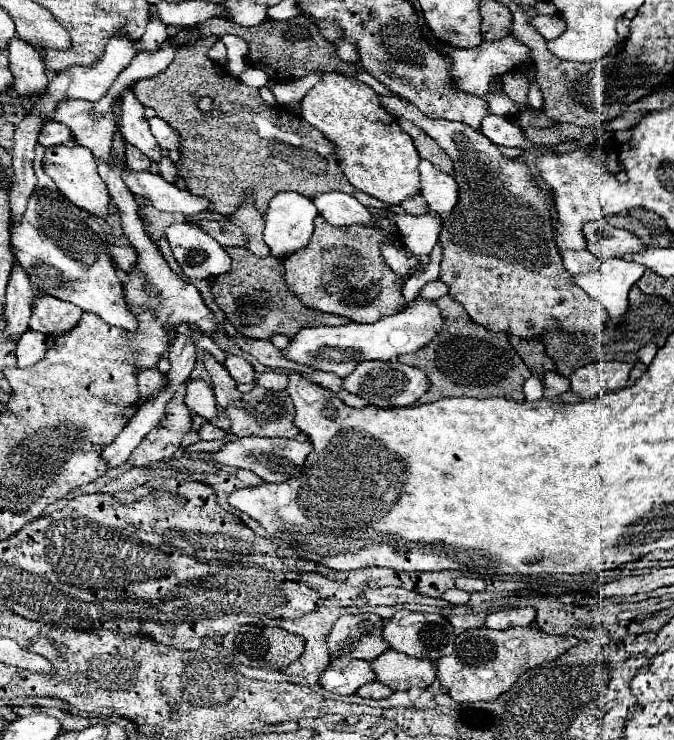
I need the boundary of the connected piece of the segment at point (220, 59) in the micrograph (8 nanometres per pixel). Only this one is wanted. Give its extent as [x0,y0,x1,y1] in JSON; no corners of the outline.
[209,40,227,66]

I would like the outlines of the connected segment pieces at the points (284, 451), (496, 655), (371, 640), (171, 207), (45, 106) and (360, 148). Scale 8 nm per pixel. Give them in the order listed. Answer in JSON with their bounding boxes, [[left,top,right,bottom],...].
[[213,436,311,482],[437,628,577,704],[329,614,389,660],[123,166,209,218],[35,38,137,114],[301,72,421,206]]

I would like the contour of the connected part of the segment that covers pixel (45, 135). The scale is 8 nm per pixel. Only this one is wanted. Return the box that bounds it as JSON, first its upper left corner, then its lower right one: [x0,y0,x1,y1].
[39,122,71,148]

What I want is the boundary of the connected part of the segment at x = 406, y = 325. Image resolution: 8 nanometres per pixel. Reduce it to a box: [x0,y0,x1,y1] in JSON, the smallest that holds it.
[281,298,443,378]

